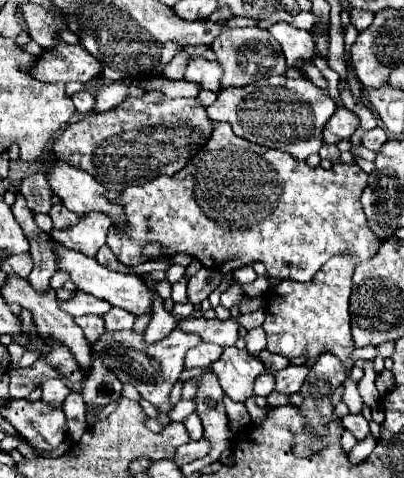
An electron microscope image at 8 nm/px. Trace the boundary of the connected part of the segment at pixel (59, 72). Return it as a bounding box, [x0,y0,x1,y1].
[30,42,102,82]

